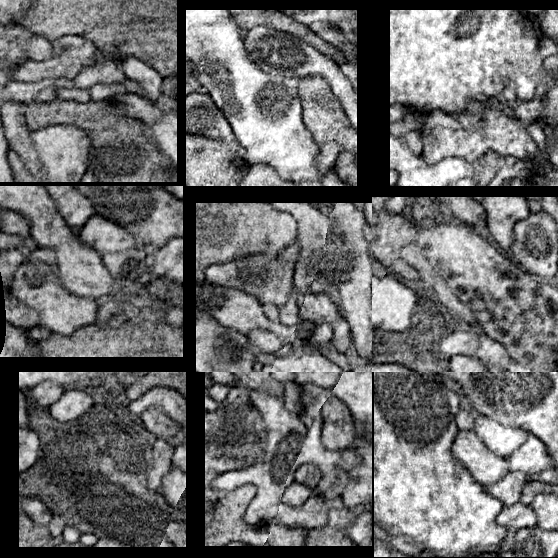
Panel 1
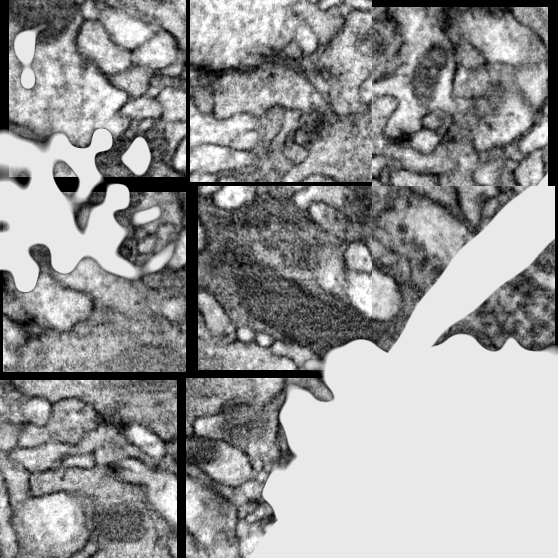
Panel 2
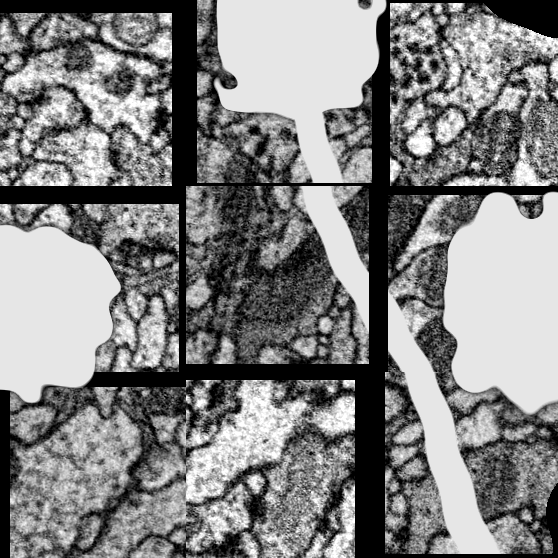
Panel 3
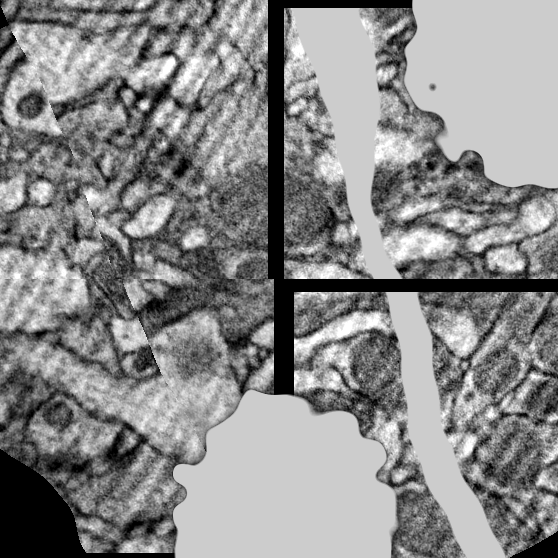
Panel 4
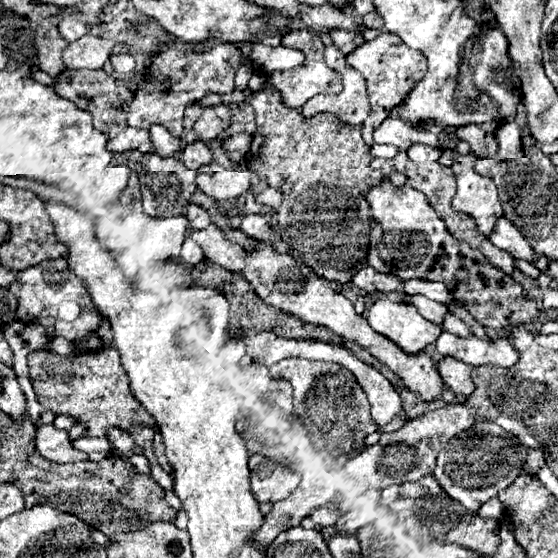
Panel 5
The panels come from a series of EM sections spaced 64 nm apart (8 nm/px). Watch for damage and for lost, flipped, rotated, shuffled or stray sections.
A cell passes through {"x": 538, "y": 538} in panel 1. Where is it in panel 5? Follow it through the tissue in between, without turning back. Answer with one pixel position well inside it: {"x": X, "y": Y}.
{"x": 168, "y": 180}

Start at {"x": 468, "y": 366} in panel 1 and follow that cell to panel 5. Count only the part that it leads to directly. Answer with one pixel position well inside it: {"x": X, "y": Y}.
{"x": 457, "y": 375}

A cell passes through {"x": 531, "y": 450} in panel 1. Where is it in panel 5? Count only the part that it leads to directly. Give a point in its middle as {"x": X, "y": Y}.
{"x": 123, "y": 64}

